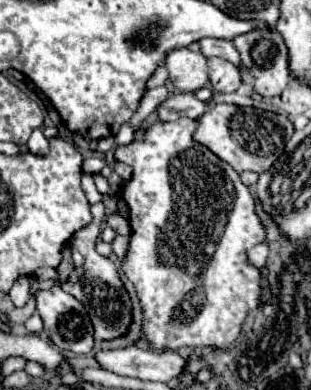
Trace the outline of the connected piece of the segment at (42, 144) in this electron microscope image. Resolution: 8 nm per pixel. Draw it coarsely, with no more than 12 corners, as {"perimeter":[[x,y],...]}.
{"perimeter":[[40,127],[32,131],[28,151],[34,155],[48,153],[48,139]]}

